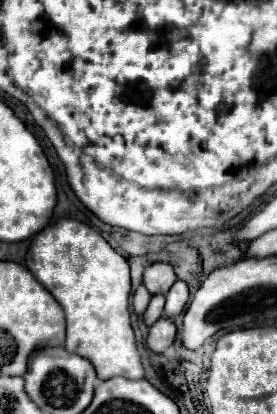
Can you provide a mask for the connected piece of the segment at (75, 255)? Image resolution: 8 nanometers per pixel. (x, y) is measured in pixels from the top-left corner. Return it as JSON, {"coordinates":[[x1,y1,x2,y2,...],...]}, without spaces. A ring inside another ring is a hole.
{"coordinates":[[60,217,56,223,46,225,30,243,30,249,24,259,26,267,32,275,54,295,66,315,66,349,84,355,96,367,100,379,112,377,128,377,128,379,144,379,142,361,136,349,134,331,130,327,130,311,128,311,128,297,130,297,130,267,128,261,118,255,108,241,96,233,92,227,70,219]]}

